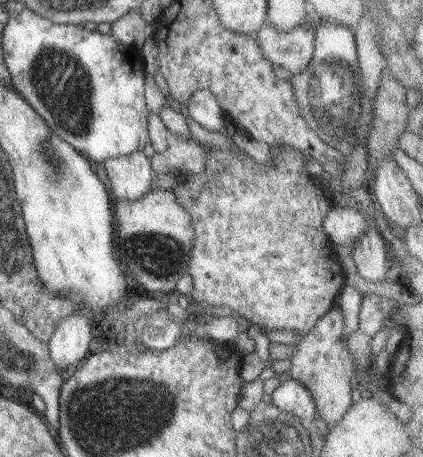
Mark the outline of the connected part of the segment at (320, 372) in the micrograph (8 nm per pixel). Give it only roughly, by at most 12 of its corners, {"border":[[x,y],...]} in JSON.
{"border":[[340,307],[289,346],[289,376],[328,428],[353,404]]}

